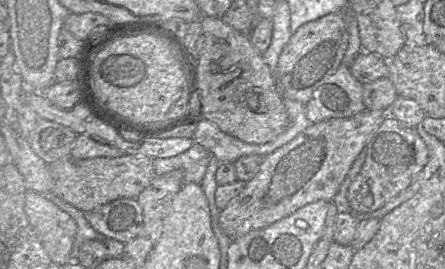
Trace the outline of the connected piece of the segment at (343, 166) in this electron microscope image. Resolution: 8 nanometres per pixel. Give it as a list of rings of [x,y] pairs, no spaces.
[[[364,109],[351,117],[312,123],[291,141],[265,156],[254,177],[220,211],[222,231],[231,240],[236,240],[289,216],[309,203],[318,200],[331,202],[354,160],[386,115],[387,111]]]

